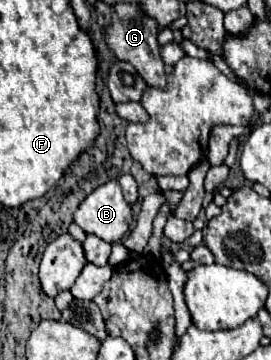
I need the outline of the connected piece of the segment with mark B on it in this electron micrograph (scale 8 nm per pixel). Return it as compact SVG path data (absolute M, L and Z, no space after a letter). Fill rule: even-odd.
M108 181L80 203L74 213L74 223L106 243L118 243L130 231L132 209L124 201L120 185Z

